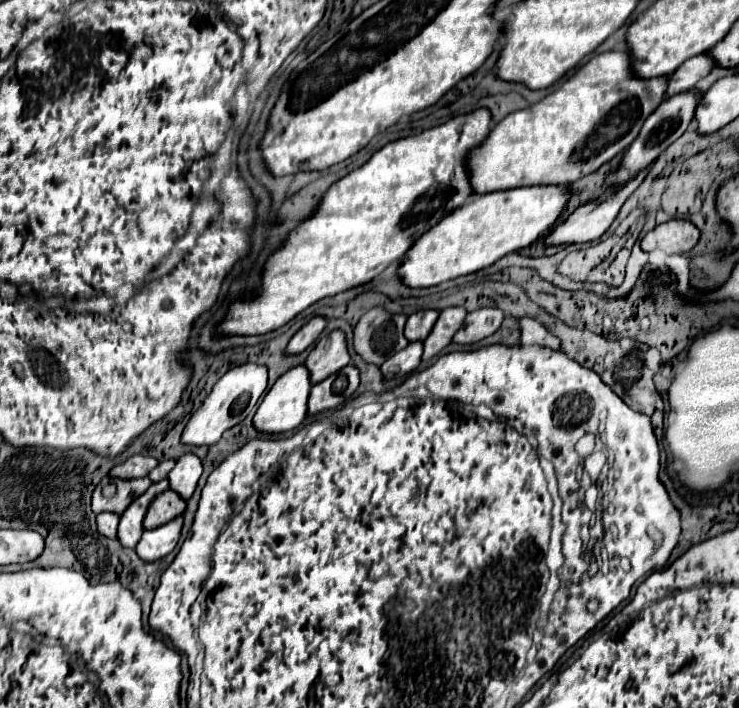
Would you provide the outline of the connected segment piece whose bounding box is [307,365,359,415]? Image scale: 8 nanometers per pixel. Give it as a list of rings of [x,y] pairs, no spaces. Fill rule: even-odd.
[[[347,365],[339,371],[339,375],[331,375],[325,381],[313,385],[309,393],[307,413],[315,415],[327,409],[335,409],[343,405],[359,387],[359,371],[353,365]]]

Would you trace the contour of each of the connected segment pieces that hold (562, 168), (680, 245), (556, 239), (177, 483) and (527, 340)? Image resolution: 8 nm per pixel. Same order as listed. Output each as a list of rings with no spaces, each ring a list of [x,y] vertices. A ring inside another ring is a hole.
[[[609,51],[595,55],[581,69],[577,69],[557,91],[525,109],[509,113],[495,125],[495,129],[489,131],[489,135],[481,145],[477,145],[477,149],[473,147],[469,151],[469,157],[465,157],[465,167],[469,171],[473,193],[485,195],[529,185],[571,185],[573,181],[597,171],[603,163],[611,161],[631,145],[631,141],[641,131],[641,123],[663,101],[665,87],[667,77],[655,77],[647,81],[637,79],[631,73],[631,57],[627,57],[627,51]]]
[[[671,219],[663,225],[657,225],[653,231],[649,231],[641,239],[641,249],[645,253],[651,253],[655,249],[665,251],[667,255],[675,253],[687,253],[695,247],[699,241],[699,229],[685,219]]]
[[[641,171],[629,185],[625,185],[617,193],[605,193],[601,199],[591,201],[587,205],[577,207],[561,225],[555,225],[543,239],[545,247],[557,247],[557,245],[573,245],[573,243],[587,243],[593,239],[599,239],[613,219],[617,217],[621,205],[625,199],[641,185],[645,179],[645,171]]]
[[[185,453],[183,457],[177,459],[177,465],[171,469],[169,473],[169,487],[179,493],[185,501],[189,501],[189,497],[193,495],[197,481],[203,473],[203,465],[201,459],[193,453]]]
[[[529,317],[519,319],[519,329],[521,329],[519,345],[523,345],[523,347],[527,347],[527,345],[539,345],[539,347],[547,347],[547,349],[557,349],[557,337],[553,337],[535,319],[529,319]]]

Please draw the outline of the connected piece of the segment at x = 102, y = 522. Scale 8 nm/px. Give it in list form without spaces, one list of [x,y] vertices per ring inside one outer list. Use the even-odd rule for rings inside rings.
[[[99,513],[97,515],[97,525],[99,525],[99,533],[115,539],[117,537],[117,525],[119,525],[119,515],[117,513]]]

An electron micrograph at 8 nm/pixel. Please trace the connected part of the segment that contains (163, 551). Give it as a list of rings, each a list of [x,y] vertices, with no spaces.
[[[177,517],[153,531],[143,531],[143,537],[137,543],[135,551],[145,561],[157,561],[175,549],[179,535],[181,531],[179,531],[179,517]]]

